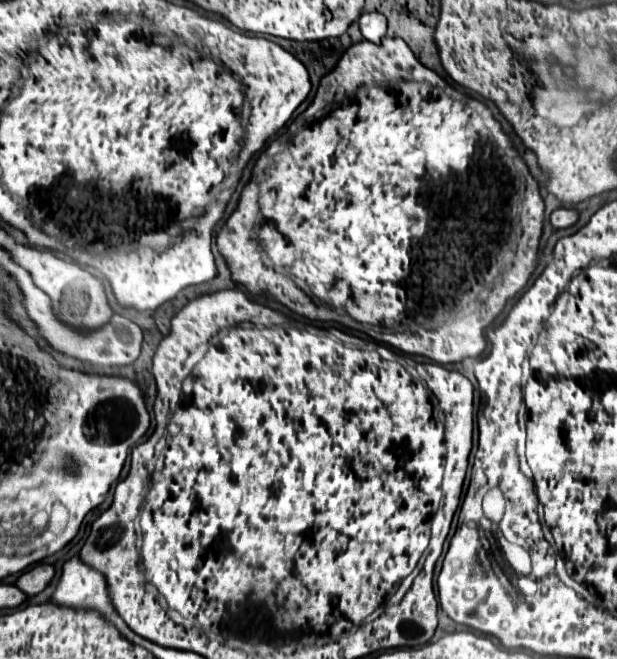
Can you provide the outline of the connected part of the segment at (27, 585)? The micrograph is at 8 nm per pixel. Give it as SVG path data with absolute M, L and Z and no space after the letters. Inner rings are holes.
M36 564L16 580L16 586L26 596L34 596L46 588L46 584L52 580L52 576L54 576L54 568L50 564Z

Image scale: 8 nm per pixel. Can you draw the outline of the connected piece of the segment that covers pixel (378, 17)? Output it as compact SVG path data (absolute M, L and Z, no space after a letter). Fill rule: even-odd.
M370 12L370 14L362 14L360 20L360 32L366 40L380 44L380 40L386 34L386 18L380 12Z

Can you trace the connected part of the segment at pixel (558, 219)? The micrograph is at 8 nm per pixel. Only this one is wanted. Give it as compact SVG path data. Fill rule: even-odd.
M556 208L550 214L550 224L552 228L568 228L578 220L578 212L572 208Z

